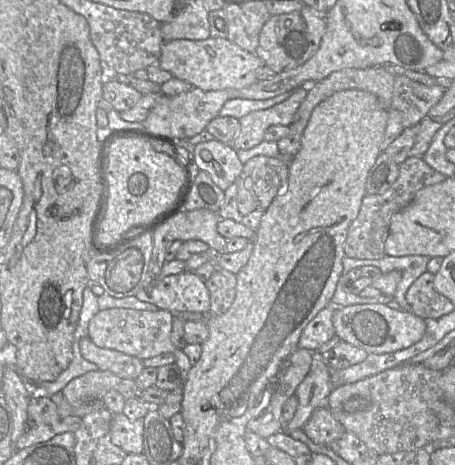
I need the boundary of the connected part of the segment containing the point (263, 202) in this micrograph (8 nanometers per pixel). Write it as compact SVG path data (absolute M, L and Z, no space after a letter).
M257 155L243 164L239 175L240 185L237 191L237 207L242 216L260 209L266 211L274 198L283 191L289 177L289 165L277 157Z

